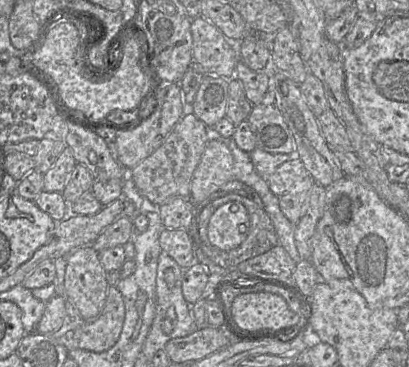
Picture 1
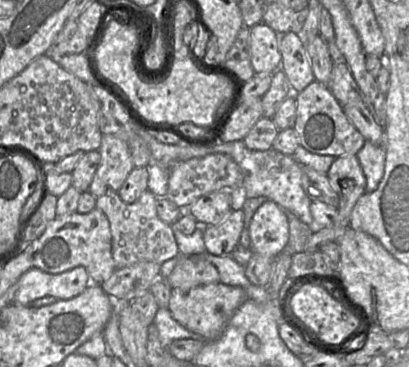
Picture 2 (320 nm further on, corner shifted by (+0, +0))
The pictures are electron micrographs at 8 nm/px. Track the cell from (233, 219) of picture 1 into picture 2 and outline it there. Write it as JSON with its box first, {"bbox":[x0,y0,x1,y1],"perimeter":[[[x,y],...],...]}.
{"bbox":[244,200,289,288],"perimeter":[[[272,200],[263,203],[253,214],[248,233],[252,258],[244,265],[245,274],[251,284],[269,288],[275,274],[278,257],[289,240],[289,223],[285,209]]]}

